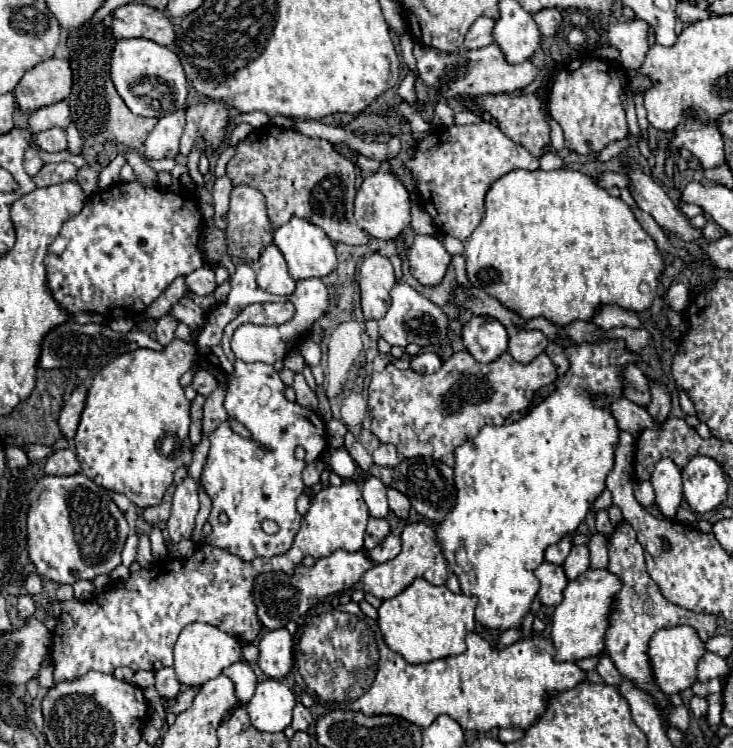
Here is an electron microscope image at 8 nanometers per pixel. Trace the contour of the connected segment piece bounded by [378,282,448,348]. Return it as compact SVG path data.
M398 282L392 290L392 302L388 308L388 314L378 322L380 324L380 336L392 344L392 346L408 346L410 342L420 344L422 348L432 348L432 338L428 336L416 336L408 330L408 322L412 318L424 318L430 316L436 332L440 336L440 342L448 336L448 316L442 312L440 306L436 306L432 300L416 292L410 284Z

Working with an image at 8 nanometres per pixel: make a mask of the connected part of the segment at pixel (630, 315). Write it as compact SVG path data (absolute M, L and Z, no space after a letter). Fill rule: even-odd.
M602 306L588 322L596 324L598 328L602 330L612 330L612 328L618 328L618 326L630 326L630 328L642 328L642 322L638 318L636 312L630 312L630 310L624 310L620 306Z

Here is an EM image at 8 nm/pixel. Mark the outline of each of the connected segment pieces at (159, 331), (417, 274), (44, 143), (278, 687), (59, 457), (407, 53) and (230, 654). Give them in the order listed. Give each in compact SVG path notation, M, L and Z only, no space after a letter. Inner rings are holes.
M162 316L158 322L156 322L156 340L160 344L170 344L174 340L174 330L176 330L178 322L172 318L172 316Z
M416 236L408 254L412 276L424 286L438 286L450 266L452 256L434 236Z
M50 128L50 130L38 132L38 134L34 134L34 142L44 152L60 152L60 150L68 148L66 130L62 130L62 128Z
M262 680L254 698L248 702L252 726L262 732L282 732L292 722L292 708L296 698L280 680Z
M56 450L46 466L44 472L50 476L70 476L70 474L78 474L80 472L80 462L76 458L76 454L72 450Z
M408 32L400 34L400 46L402 46L402 58L404 58L406 66L408 66L408 68L416 74L416 60L414 60L414 56L412 56L412 46L414 46L414 40L412 40L412 36L410 36Z
M196 622L196 624L186 626L180 632L178 642L174 646L174 670L176 670L178 682L184 684L184 686L200 686L206 680L216 678L230 664L240 662L240 660L242 660L242 646L240 646L240 642L234 636L218 630L212 624Z

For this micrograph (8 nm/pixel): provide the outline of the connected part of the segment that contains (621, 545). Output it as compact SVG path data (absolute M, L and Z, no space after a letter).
M622 522L614 534L608 540L608 556L610 564L608 570L622 578L624 586L618 594L616 610L610 616L610 628L606 632L606 654L612 658L618 672L638 688L642 688L646 694L650 694L660 708L672 708L670 698L664 698L664 692L656 686L653 680L653 671L647 655L650 636L660 628L670 628L678 624L690 624L698 630L700 638L706 642L716 632L716 616L714 614L698 614L680 606L674 606L668 602L658 584L648 576L646 562L644 562L644 548L636 540L636 532L628 522Z

